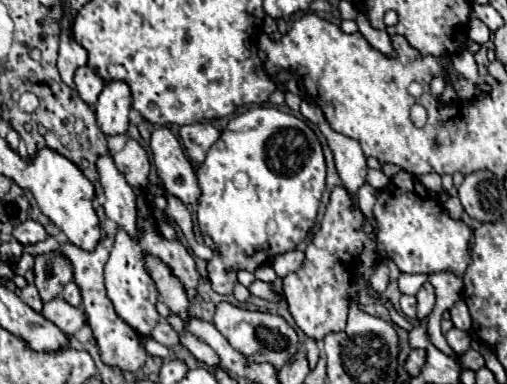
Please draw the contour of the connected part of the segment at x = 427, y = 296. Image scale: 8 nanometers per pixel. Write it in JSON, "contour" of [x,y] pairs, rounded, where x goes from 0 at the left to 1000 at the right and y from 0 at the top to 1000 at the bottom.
{"contour":[[[836,734],[836,745],[828,750],[828,760],[821,766],[824,776],[824,833],[836,833],[860,786],[860,766],[856,766],[856,745],[848,734]]]}

